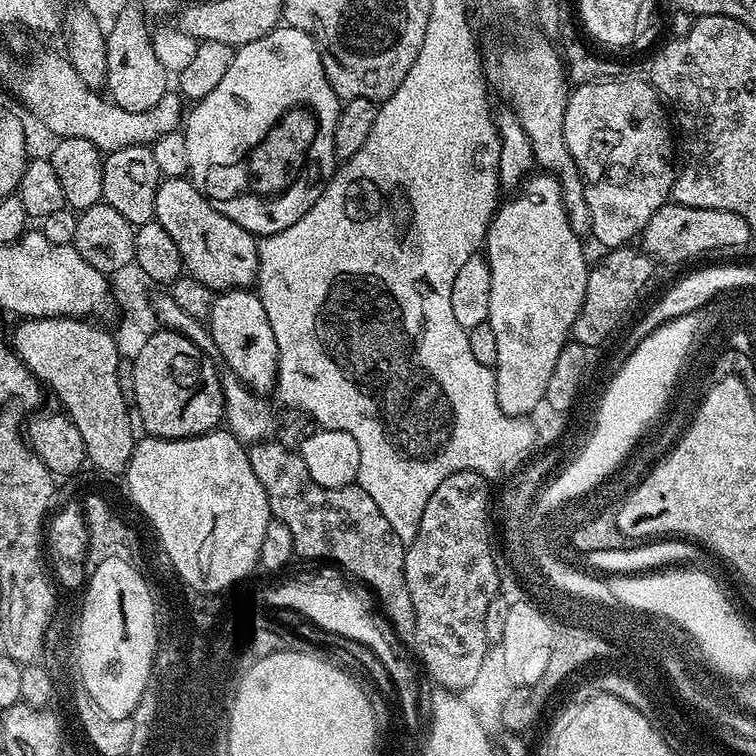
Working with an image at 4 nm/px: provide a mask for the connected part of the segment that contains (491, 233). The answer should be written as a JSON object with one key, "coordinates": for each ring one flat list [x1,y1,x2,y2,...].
{"coordinates":[[551,174,536,175,529,175,519,191,513,195,517,195,513,200,505,199,497,207,488,227,488,238,486,241,486,259,490,266,490,314,488,315,487,323,494,330,494,334,498,334,498,358,495,363,500,366,504,363,512,364,512,369,508,372,508,381,505,384,503,381,502,384,502,403,507,417,525,416,534,411,534,406,546,394,546,382,550,382,550,374,554,374,554,362,558,362,558,354,562,351,562,346,568,343,572,335,572,327,578,318,578,310,582,306,582,298,586,294,586,278,588,277,588,269,590,267,590,260,584,257,584,248,580,245,581,237,572,229,568,221,568,215,564,209,562,190,556,177]]}

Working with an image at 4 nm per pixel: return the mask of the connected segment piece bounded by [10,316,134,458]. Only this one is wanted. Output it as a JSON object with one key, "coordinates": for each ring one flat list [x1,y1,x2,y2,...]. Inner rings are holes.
{"coordinates":[[38,316,21,319,19,323,12,332,11,347,41,385,64,403,63,411,72,419,74,426,78,426,78,434,82,434,86,458,114,458,114,452,118,454,118,448,128,440,126,436,134,431,134,416,129,401,122,394,122,386,118,386,118,366,122,357,113,333,109,329,99,328,96,325,99,323,88,318]]}

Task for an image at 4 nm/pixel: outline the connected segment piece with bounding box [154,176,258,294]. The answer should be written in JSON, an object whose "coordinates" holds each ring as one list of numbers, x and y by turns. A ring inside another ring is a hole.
{"coordinates":[[182,176,161,179,154,210,156,211,155,223,160,224,162,230,170,234,170,238,174,238,174,246,178,246,178,254,182,254,187,275,198,278,198,282,202,282,216,294,229,292,231,288,251,289,255,285,258,274,257,237,242,226,238,226,238,222,226,218,226,214,217,210,215,204,196,189,191,179]]}

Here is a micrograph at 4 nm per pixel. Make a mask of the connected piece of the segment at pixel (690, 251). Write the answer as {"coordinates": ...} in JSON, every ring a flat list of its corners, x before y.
{"coordinates":[[669,202,659,208,650,218,642,233,642,248,653,261,665,260,668,264,680,264,683,260,692,260,703,252,716,252,719,248,740,248,754,233,742,218,726,210,702,210]]}

